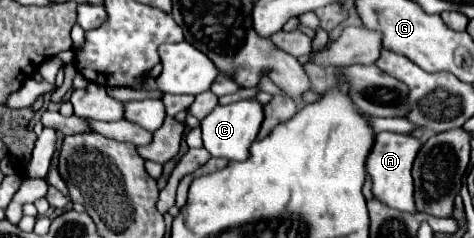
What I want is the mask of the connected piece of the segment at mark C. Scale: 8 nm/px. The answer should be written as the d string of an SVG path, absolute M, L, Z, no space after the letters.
M242 100L228 106L216 106L204 120L202 120L202 140L204 148L214 158L226 158L228 162L240 162L248 158L248 148L256 140L256 134L260 130L264 112L262 106L256 100Z

